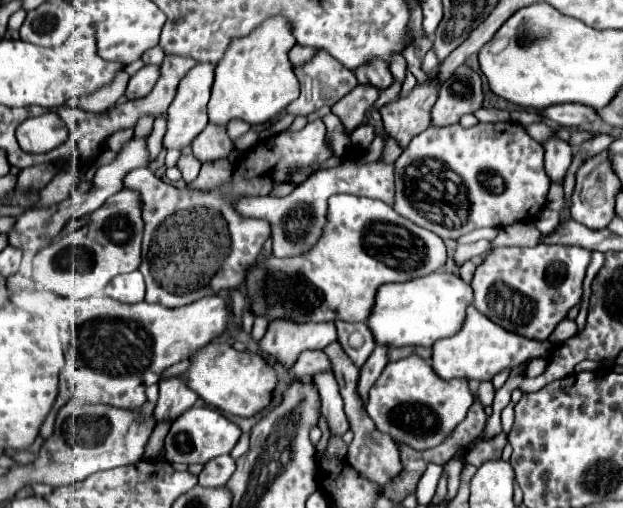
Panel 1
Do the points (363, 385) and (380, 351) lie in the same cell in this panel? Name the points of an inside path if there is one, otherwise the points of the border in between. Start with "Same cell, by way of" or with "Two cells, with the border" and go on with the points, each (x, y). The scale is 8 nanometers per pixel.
Same cell, by way of (372, 377)

